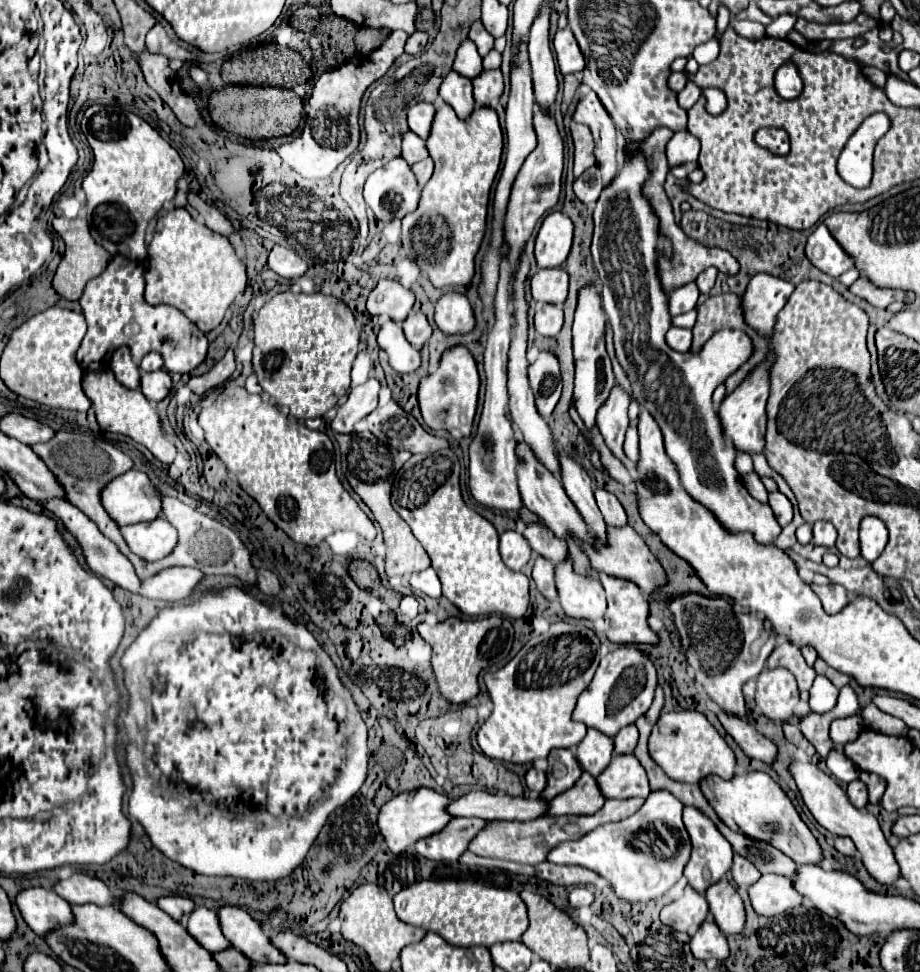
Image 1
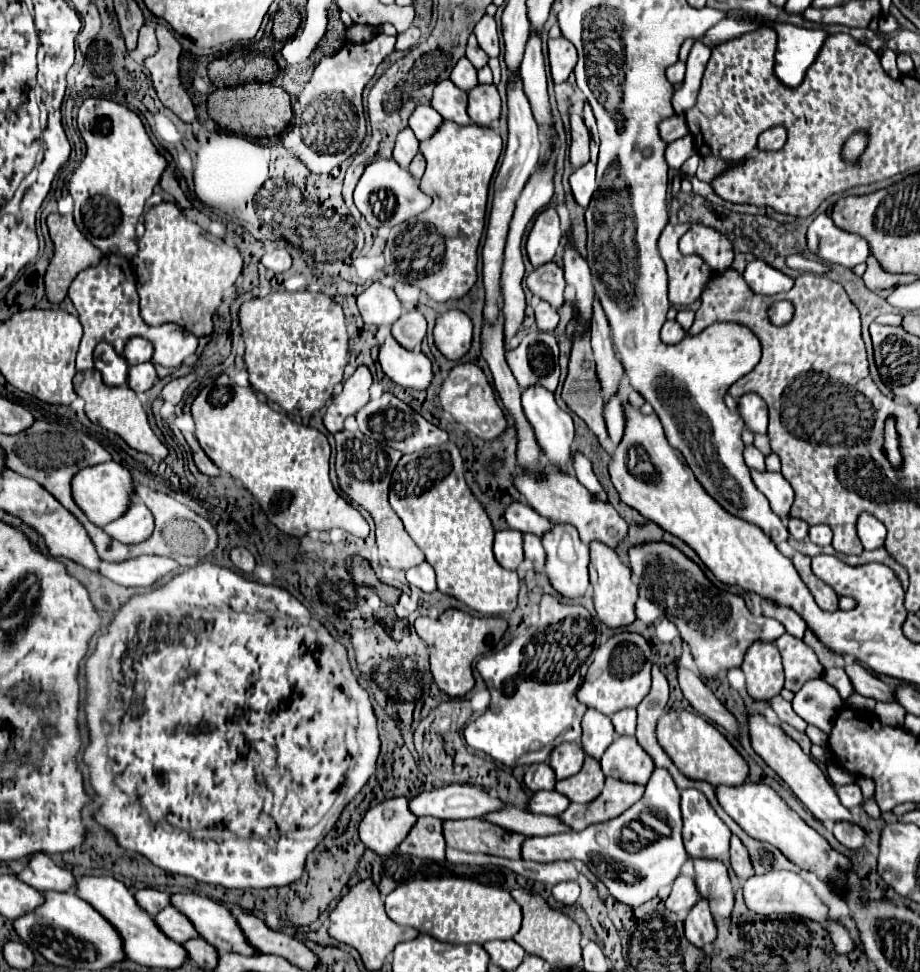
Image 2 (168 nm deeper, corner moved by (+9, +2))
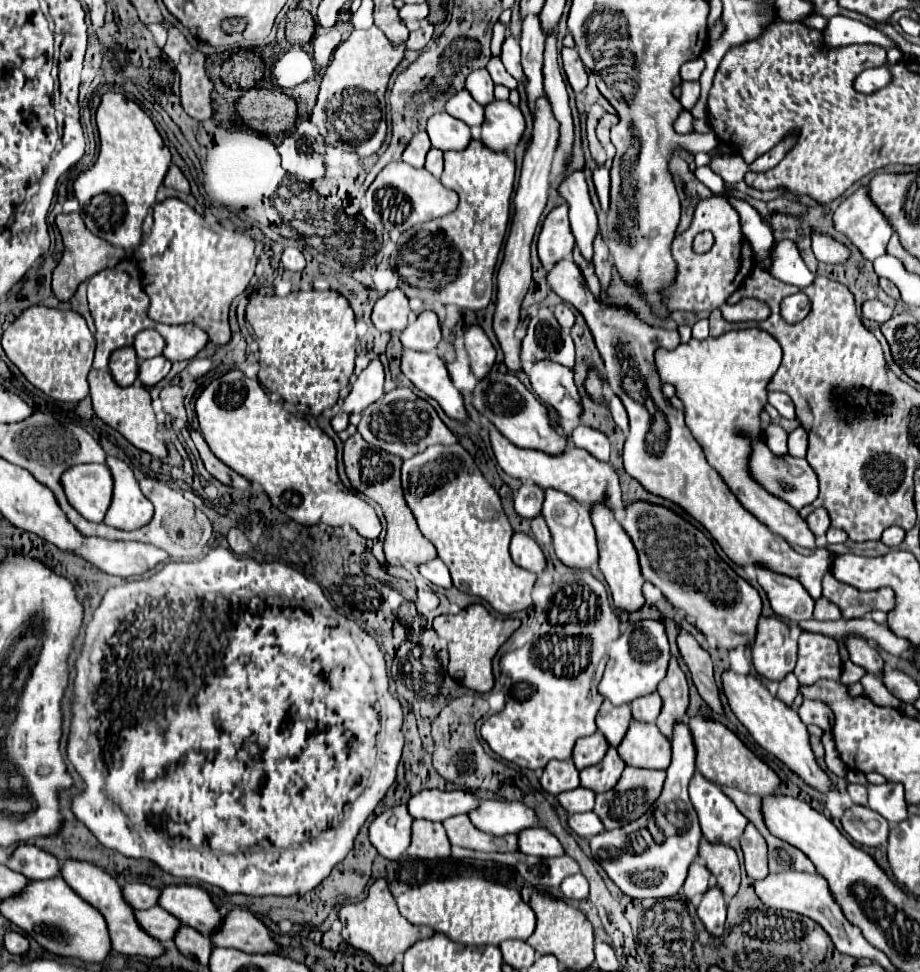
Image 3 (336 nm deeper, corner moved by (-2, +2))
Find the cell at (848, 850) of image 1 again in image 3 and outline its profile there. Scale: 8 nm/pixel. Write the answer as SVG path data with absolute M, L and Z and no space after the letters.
M850 806L842 816L844 832L862 846L878 846L888 840L888 822L868 806Z

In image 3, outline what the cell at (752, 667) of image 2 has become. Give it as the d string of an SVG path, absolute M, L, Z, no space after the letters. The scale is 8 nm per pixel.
M772 616L758 622L756 640L752 644L752 662L760 676L780 682L794 670L798 644L790 636L784 620Z

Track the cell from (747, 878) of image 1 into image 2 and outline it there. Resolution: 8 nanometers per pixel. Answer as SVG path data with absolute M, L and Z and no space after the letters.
M731 836L731 868L737 874L737 878L741 878L741 880L747 880L753 876L753 866L751 866L749 854L737 836Z

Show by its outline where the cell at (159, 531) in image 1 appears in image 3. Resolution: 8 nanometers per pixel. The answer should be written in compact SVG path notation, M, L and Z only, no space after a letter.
M114 456L106 458L106 466L114 478L114 494L104 524L120 530L134 530L148 524L154 514L154 506L140 492L130 466Z

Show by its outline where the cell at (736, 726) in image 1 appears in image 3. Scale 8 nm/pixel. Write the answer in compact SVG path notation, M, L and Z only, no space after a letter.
M680 630L680 634L678 634L678 648L680 648L680 654L682 654L686 666L690 668L692 682L698 688L700 696L716 714L722 714L722 704L718 698L718 686L714 680L710 654L704 652L702 646L696 642L696 638L684 630Z

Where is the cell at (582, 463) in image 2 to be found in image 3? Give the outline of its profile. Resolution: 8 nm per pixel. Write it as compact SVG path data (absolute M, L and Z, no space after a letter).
M578 426L572 434L572 440L578 448L588 450L590 454L594 454L598 460L608 460L610 458L610 440L606 438L604 432L590 428L590 426Z

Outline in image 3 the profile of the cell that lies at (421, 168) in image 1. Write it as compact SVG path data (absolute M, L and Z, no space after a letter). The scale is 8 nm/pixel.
M430 148L430 152L428 152L428 156L426 156L426 170L434 176L434 178L440 178L440 174L442 174L442 168L444 168L444 162L442 162L442 150L438 150L438 148Z

